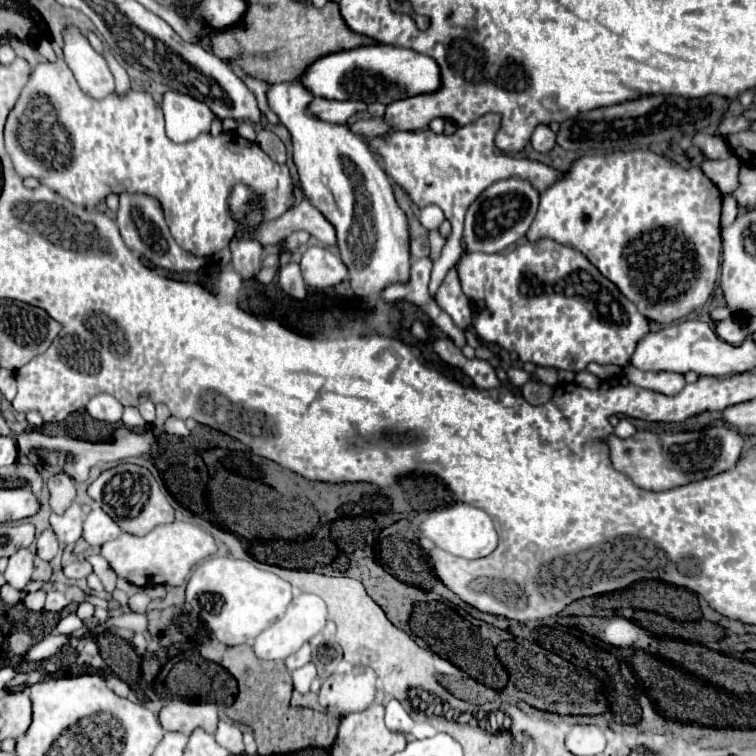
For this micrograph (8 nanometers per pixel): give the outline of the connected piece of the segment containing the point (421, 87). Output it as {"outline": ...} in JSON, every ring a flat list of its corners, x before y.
{"outline":[[361,45,349,51,327,53,313,61,303,75,297,77,315,97,337,99,337,101,363,101,363,103,393,103,403,97,419,93,433,93,441,85,439,65,413,49,397,45]]}

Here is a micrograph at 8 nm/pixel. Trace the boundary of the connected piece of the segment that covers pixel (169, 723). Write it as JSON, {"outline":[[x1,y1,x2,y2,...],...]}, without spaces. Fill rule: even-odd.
{"outline":[[173,699,159,711,159,723,165,731,181,731,185,735,191,735,197,727,207,733,215,733,217,721,215,703,185,703,181,699]]}

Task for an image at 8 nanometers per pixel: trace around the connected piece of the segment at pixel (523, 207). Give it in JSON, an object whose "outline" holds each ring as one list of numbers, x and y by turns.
{"outline":[[503,179,487,187,469,207,465,215,465,229,463,229,463,243,467,251,483,251,483,253,497,253,505,247,517,243,529,229,531,221,535,219,539,205,539,195,529,181,523,179]]}

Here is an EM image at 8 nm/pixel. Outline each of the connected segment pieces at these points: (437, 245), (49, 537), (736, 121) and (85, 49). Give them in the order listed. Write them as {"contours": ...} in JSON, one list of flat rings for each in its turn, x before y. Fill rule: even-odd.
{"contours":[[[431,231,429,233,429,243,431,243,431,253,435,255,433,259,437,259,437,255,441,253,443,245,445,245,445,237,439,233,439,231]],[[47,529,37,539,37,555,41,559,51,561,51,557,55,555,55,551,57,551,57,537,55,537,55,533,51,529]],[[729,117,725,119,719,129,715,131,715,135,731,135,731,133,737,133,737,131,743,131,749,127,749,121,743,119,743,117]],[[77,29,65,31,65,63,73,71,81,91,93,99,103,99,115,89,113,73,107,61,99,61,99,53,89,45]]]}

